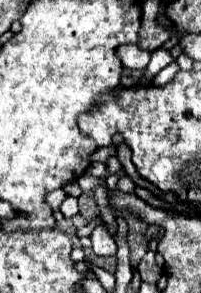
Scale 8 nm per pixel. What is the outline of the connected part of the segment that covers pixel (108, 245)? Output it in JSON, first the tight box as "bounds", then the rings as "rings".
{"bounds":[91,225,117,257],"rings":[[[97,225],[97,229],[91,233],[91,241],[93,241],[93,253],[95,255],[105,257],[105,255],[115,255],[117,253],[117,245],[103,225]]]}

